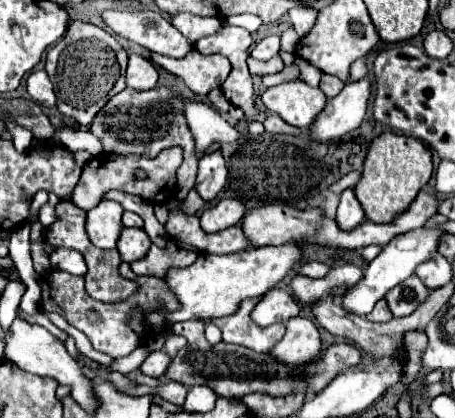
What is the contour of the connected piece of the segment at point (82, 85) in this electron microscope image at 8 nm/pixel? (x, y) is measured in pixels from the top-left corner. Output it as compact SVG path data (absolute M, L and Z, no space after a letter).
M72 20L64 38L60 38L60 42L56 42L46 54L46 72L54 82L58 96L56 110L60 112L60 116L72 118L80 126L90 126L100 108L126 88L126 62L126 50L110 32L96 24Z

